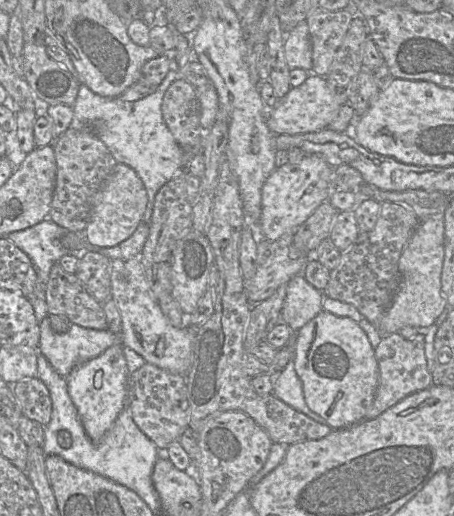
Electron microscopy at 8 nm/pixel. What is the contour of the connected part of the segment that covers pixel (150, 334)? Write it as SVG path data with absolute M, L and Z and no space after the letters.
M139 257L114 259L111 265L111 298L121 314L121 344L133 349L147 363L185 375L193 362L196 328L176 328L169 322L151 290Z

